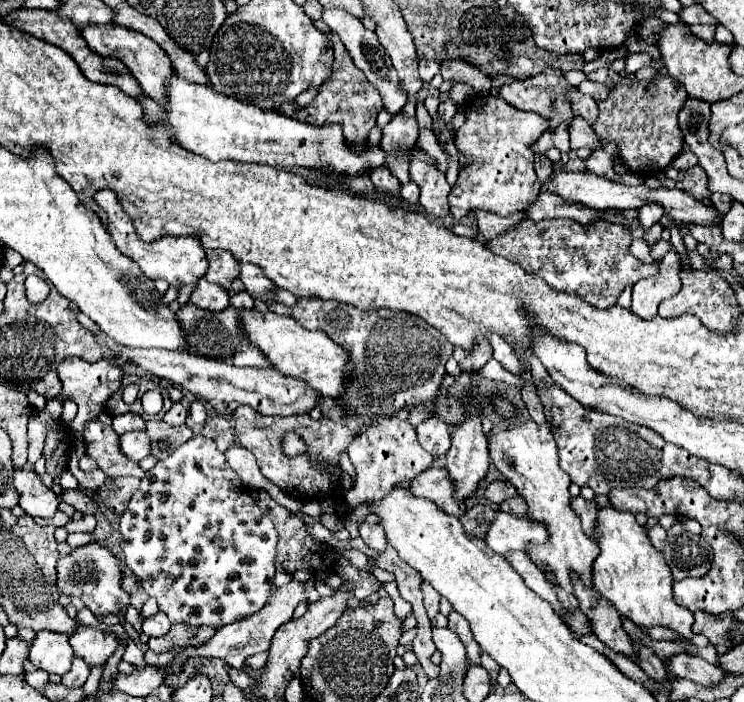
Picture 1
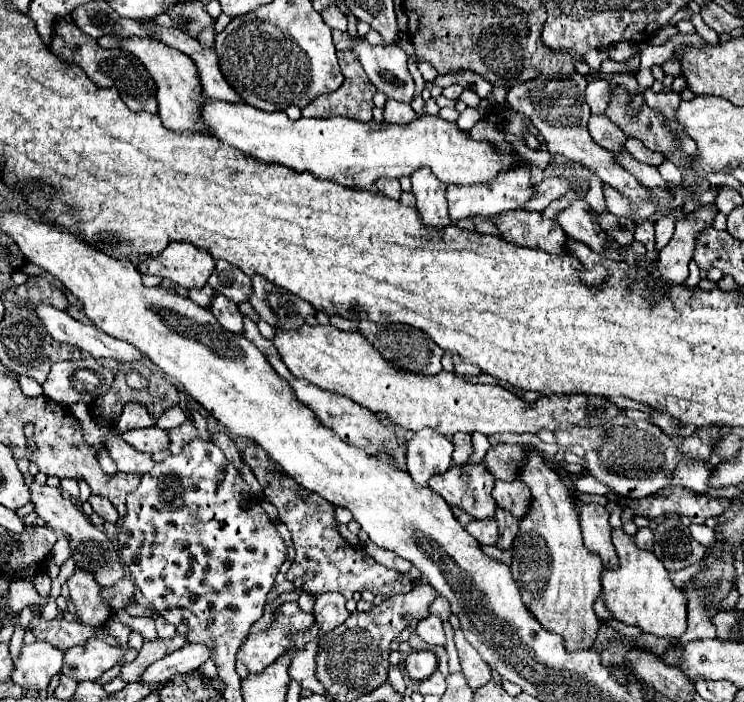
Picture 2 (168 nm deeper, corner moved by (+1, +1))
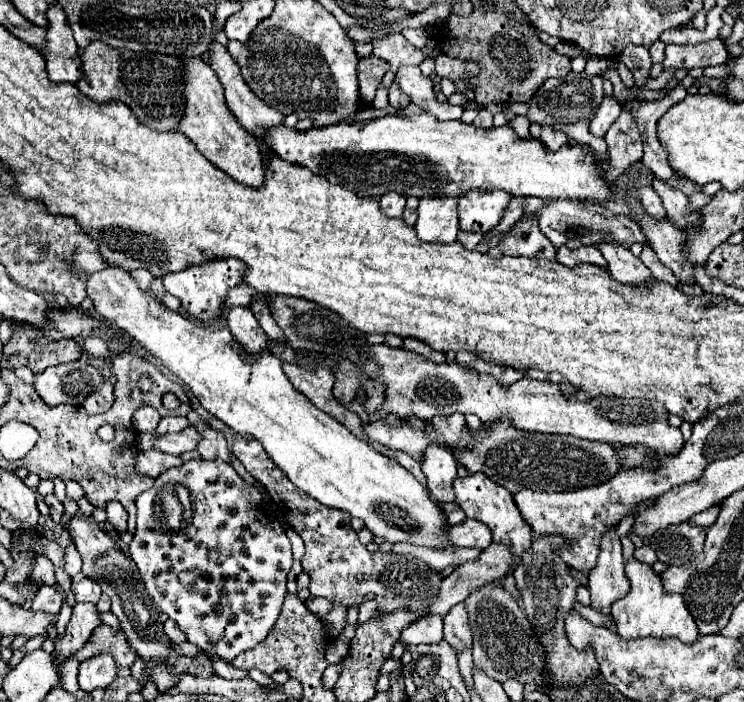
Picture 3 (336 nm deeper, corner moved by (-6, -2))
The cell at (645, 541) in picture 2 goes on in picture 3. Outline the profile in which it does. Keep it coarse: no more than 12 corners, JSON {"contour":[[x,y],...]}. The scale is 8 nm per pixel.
{"contour":[[650,546],[636,548],[634,558],[654,564],[656,554]]}

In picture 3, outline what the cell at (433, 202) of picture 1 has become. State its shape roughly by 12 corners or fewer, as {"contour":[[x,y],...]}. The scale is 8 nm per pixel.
{"contour":[[424,198],[416,232],[424,242],[456,242],[456,198]]}

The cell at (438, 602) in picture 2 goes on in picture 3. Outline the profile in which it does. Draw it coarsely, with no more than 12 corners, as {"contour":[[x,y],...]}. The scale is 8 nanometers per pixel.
{"contour":[[464,602],[444,616],[444,640],[456,650],[472,648]]}

